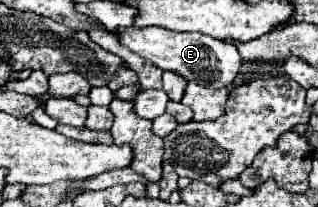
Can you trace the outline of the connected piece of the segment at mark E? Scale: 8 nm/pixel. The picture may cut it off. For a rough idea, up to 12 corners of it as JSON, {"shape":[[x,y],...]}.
{"shape":[[158,25],[118,27],[120,45],[164,71],[226,87],[234,45]]}

